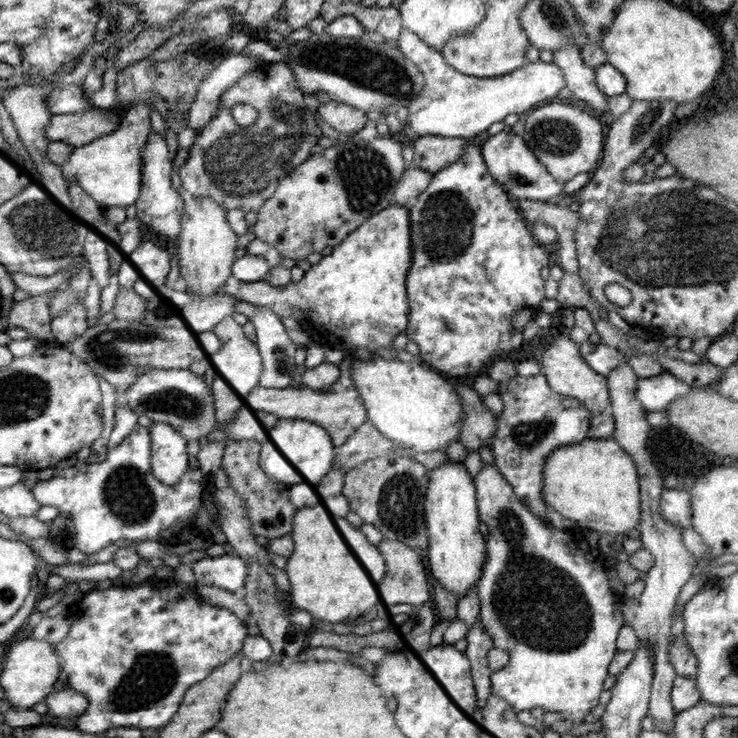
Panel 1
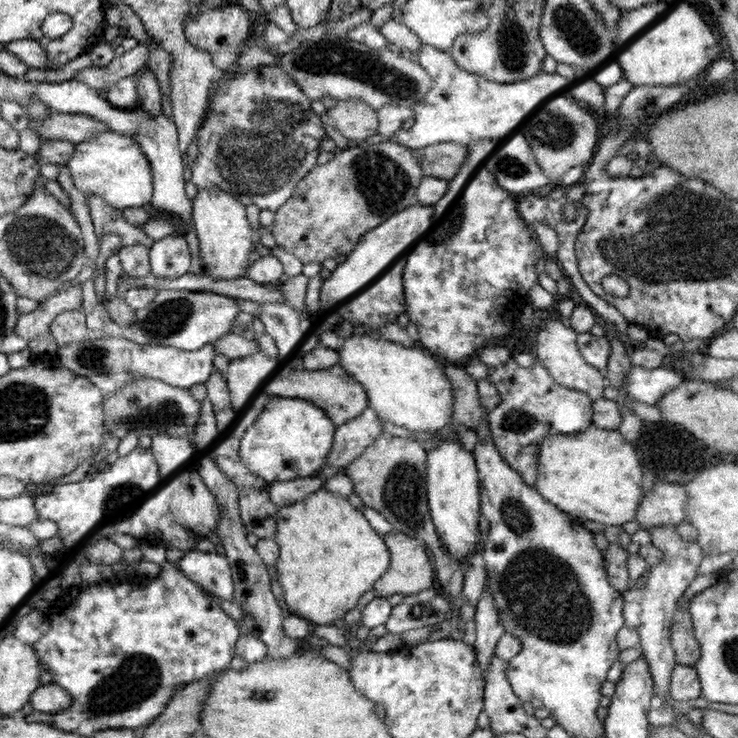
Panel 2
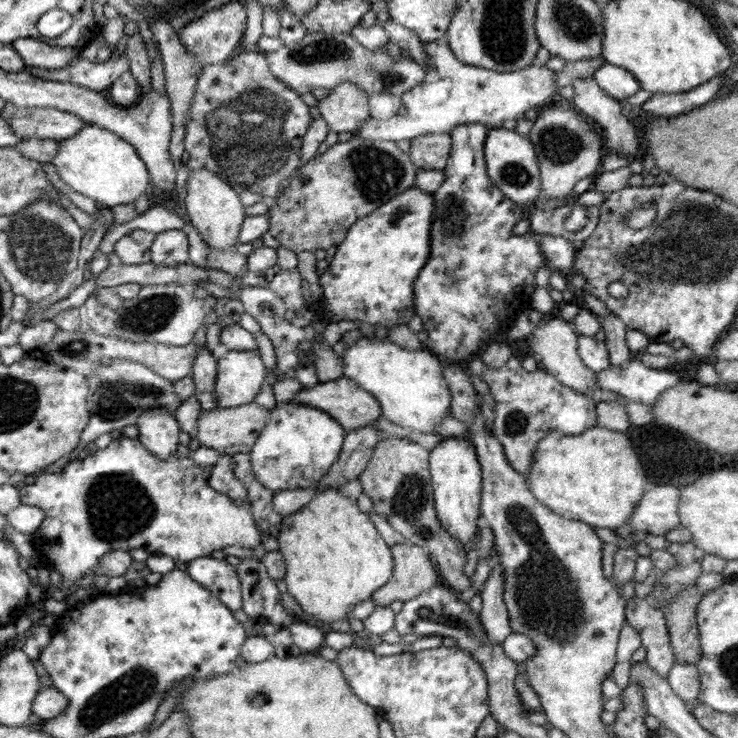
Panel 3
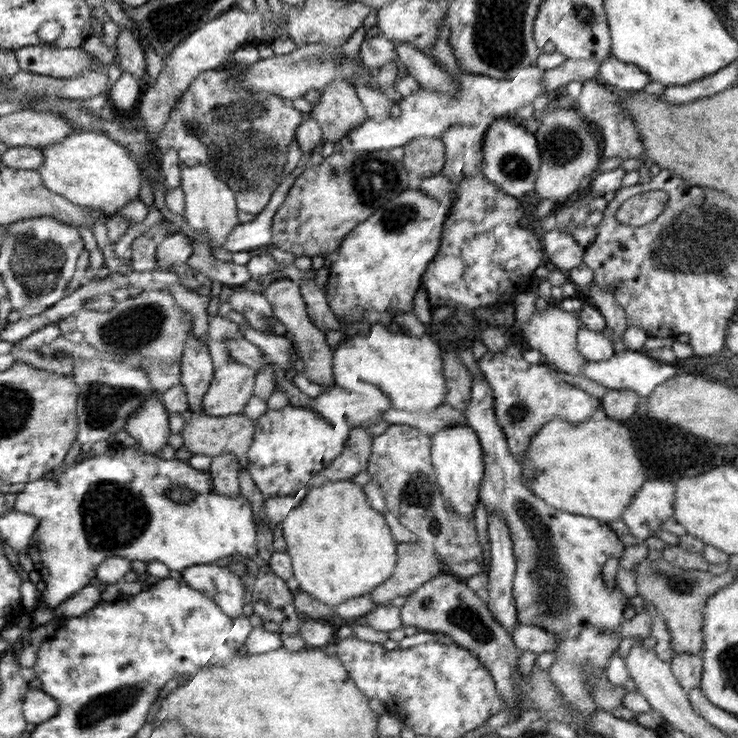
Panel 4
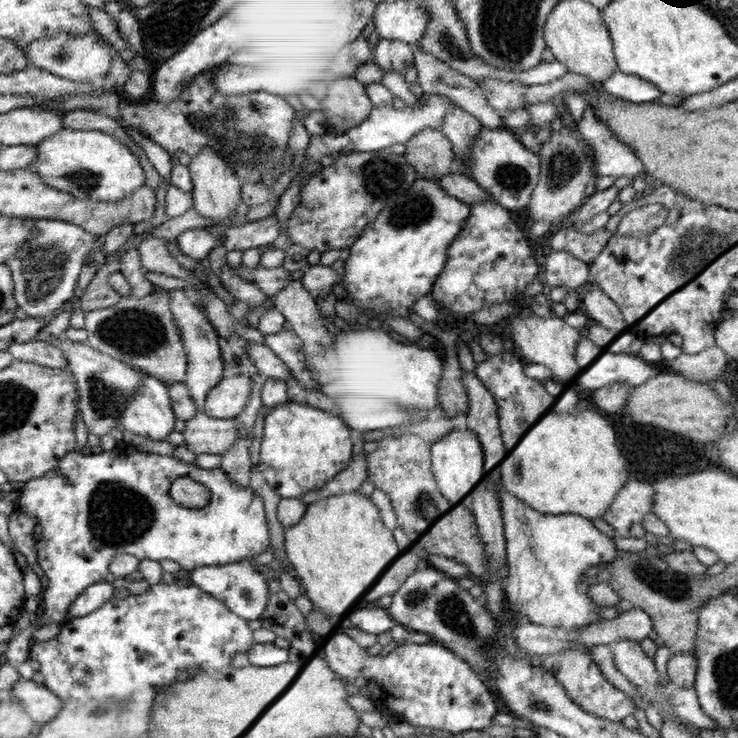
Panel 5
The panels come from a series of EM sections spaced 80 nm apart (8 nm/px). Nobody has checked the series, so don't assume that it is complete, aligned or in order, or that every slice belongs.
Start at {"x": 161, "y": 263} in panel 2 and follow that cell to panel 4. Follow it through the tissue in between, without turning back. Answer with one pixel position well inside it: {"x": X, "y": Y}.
{"x": 174, "y": 250}

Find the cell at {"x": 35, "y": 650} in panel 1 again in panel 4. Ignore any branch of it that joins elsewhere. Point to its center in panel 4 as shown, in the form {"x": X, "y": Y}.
{"x": 5, "y": 717}

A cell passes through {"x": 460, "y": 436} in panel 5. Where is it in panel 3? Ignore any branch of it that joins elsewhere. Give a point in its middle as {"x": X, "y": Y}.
{"x": 456, "y": 475}

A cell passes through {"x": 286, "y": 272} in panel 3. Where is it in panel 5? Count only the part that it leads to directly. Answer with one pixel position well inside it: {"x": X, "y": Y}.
{"x": 301, "y": 309}

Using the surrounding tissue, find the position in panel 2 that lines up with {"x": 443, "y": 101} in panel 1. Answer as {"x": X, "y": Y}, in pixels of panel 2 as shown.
{"x": 454, "y": 107}

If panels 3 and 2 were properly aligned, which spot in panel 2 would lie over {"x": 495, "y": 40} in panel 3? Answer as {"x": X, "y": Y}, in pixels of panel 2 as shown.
{"x": 503, "y": 49}

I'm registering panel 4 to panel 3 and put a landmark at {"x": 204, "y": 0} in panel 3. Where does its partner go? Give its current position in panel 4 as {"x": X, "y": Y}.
{"x": 200, "y": 7}

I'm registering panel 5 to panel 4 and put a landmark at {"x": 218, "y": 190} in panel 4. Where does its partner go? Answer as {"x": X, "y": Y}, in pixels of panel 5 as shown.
{"x": 225, "y": 186}

